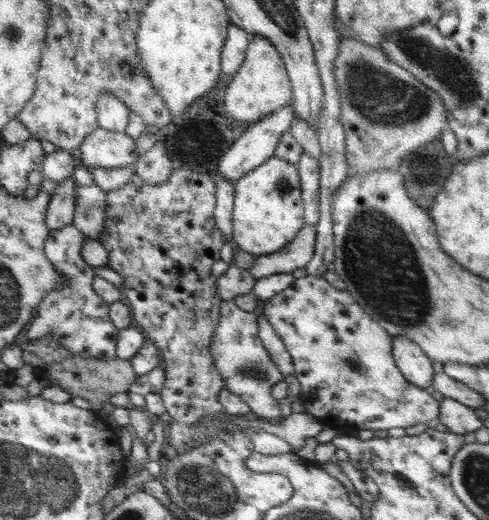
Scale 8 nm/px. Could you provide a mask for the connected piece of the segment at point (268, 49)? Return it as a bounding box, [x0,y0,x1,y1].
[224,33,293,125]

